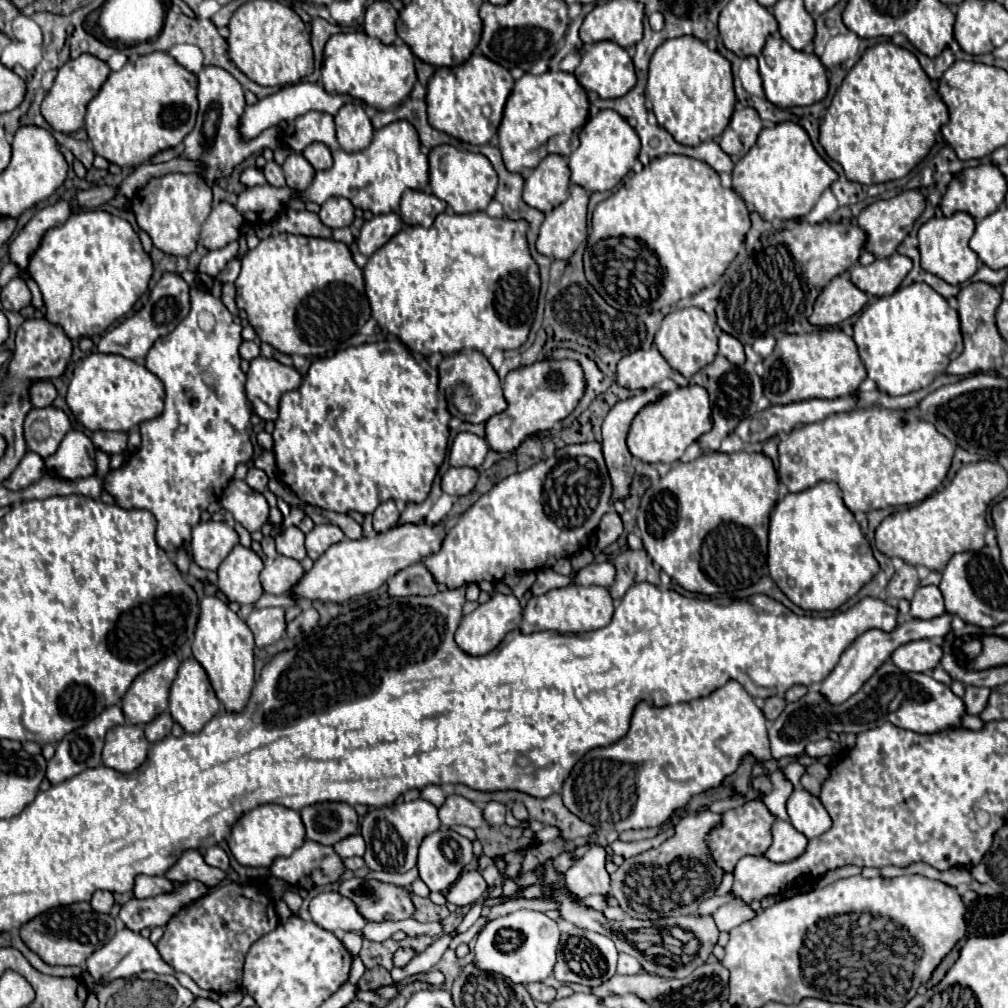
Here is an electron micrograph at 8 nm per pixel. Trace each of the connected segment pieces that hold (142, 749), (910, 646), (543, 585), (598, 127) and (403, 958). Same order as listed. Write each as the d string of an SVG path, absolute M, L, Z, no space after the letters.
M134 724L114 726L106 734L102 760L108 768L118 772L132 772L144 764L150 742L144 738L144 730Z
M916 640L902 644L894 654L892 662L904 672L922 672L930 674L942 658L942 648L930 640Z
M540 570L540 572L536 574L536 582L532 584L530 592L532 592L534 596L542 596L542 594L546 594L548 590L568 586L570 582L572 582L572 576L560 576L560 574L556 574L554 570Z
M600 110L578 134L580 146L568 158L572 172L572 182L582 186L588 192L606 192L612 190L634 166L640 152L640 138L634 128L614 110Z
M400 946L400 948L394 952L392 962L394 962L396 968L404 968L414 956L416 956L416 950L414 950L414 948L402 948L402 946Z

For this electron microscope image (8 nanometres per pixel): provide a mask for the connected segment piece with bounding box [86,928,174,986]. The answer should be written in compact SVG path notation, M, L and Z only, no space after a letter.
M128 928L116 932L114 938L106 946L96 950L86 960L86 970L90 972L96 986L106 986L106 984L110 984L118 978L130 980L130 978L134 978L134 976L138 976L140 972L146 972L146 970L152 970L156 974L174 974L174 970L160 958L156 946L148 938L142 938L138 932L132 932Z

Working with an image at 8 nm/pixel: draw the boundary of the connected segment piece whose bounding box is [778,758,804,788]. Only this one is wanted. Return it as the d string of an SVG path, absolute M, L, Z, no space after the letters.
M782 758L782 760L778 762L778 770L784 774L784 778L786 778L788 782L792 782L794 788L800 786L800 776L804 774L804 766L792 764L788 758Z

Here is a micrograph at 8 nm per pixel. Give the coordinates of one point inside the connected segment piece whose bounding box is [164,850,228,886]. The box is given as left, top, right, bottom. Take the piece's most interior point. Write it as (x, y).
(190, 866)

